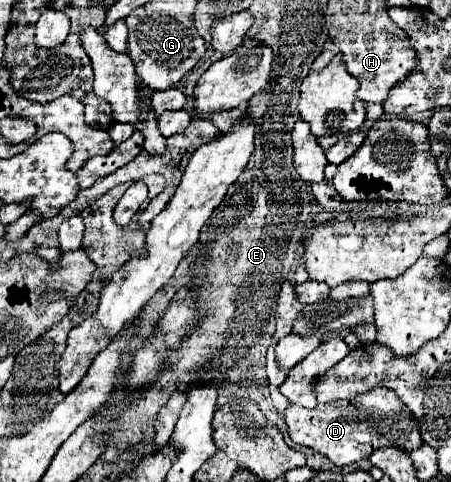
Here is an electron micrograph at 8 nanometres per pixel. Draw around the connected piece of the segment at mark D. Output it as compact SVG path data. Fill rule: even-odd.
M380 386L372 388L366 394L358 394L352 400L326 402L318 404L312 410L290 404L284 412L284 418L288 424L288 434L296 444L312 448L336 466L354 464L384 446L396 446L412 452L422 444L414 414L400 402L400 398L392 390Z

